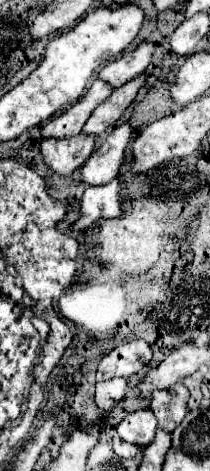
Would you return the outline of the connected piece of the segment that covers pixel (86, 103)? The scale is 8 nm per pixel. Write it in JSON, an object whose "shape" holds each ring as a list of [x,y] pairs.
{"shape":[[[95,78],[89,90],[69,108],[65,110],[59,118],[49,120],[43,128],[41,134],[43,138],[71,138],[77,136],[83,130],[83,124],[91,116],[91,112],[111,96],[113,88],[105,80]]]}

